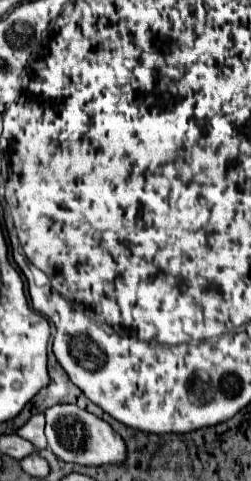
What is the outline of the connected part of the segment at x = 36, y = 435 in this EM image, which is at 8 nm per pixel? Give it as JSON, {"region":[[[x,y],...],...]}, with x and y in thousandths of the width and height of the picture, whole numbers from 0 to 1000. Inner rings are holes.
{"region":[[[147,859],[92,888],[68,892],[68,904],[108,913],[108,917],[124,917],[147,933],[179,933],[187,917],[179,917],[171,888],[179,888],[179,867],[171,867],[171,859]]]}

